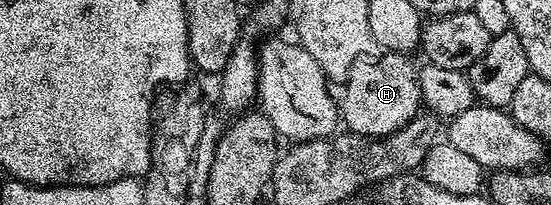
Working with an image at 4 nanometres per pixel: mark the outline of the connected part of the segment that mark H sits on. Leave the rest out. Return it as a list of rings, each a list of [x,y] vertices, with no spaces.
[[[386,52],[379,60],[363,58],[352,66],[349,76],[344,81],[342,96],[340,92],[340,120],[349,131],[367,138],[390,136],[405,126],[413,116],[419,115],[423,103],[422,91],[418,85],[416,64],[410,61],[409,55],[400,52]]]

